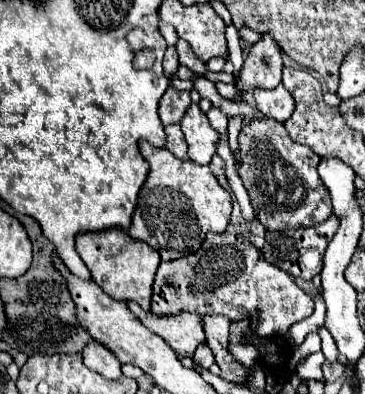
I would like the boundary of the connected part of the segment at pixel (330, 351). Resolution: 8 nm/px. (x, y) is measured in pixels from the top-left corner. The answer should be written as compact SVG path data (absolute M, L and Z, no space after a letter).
M321 328L321 330L319 330L319 336L321 336L321 340L323 340L323 354L325 354L325 360L327 360L327 362L335 362L337 356L339 356L339 352L337 352L337 346L335 346L331 334Z

